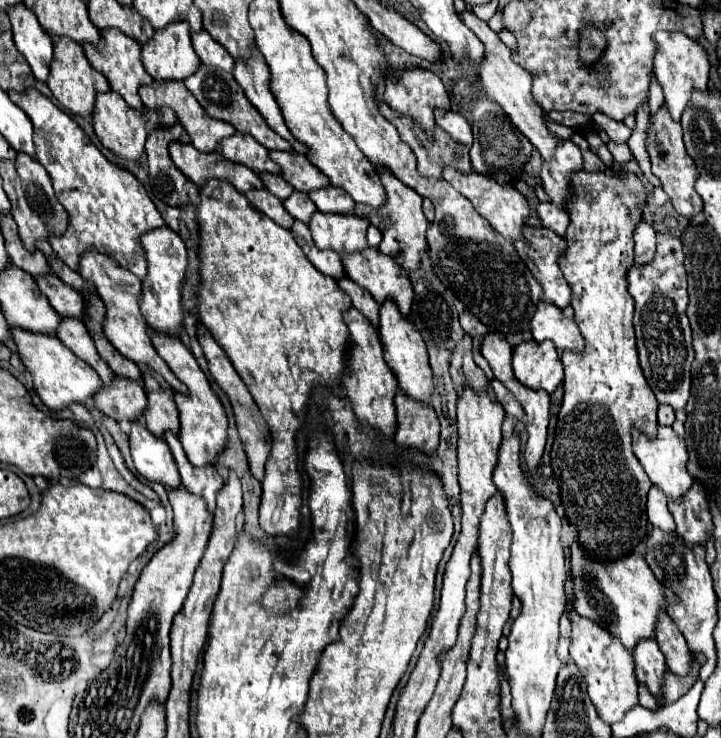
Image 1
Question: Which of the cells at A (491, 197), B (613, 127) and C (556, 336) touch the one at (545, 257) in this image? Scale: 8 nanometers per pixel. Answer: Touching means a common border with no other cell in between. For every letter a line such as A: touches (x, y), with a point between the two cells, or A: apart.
A: touches (523, 233)
B: apart
C: touches (552, 303)

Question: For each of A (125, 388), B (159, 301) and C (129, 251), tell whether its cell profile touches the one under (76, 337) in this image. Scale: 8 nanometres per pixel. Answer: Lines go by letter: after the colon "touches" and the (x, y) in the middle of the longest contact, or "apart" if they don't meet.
A: touches (111, 381)
B: apart
C: apart

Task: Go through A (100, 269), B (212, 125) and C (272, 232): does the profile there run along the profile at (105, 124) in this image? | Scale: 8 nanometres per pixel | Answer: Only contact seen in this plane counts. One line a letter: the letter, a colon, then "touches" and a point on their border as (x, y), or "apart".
A: apart
B: touches (163, 106)
C: apart

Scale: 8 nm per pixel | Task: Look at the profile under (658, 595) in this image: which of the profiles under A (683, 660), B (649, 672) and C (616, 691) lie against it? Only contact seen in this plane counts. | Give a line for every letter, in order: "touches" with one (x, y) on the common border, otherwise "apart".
A: touches (656, 621)
B: touches (641, 640)
C: touches (603, 628)

